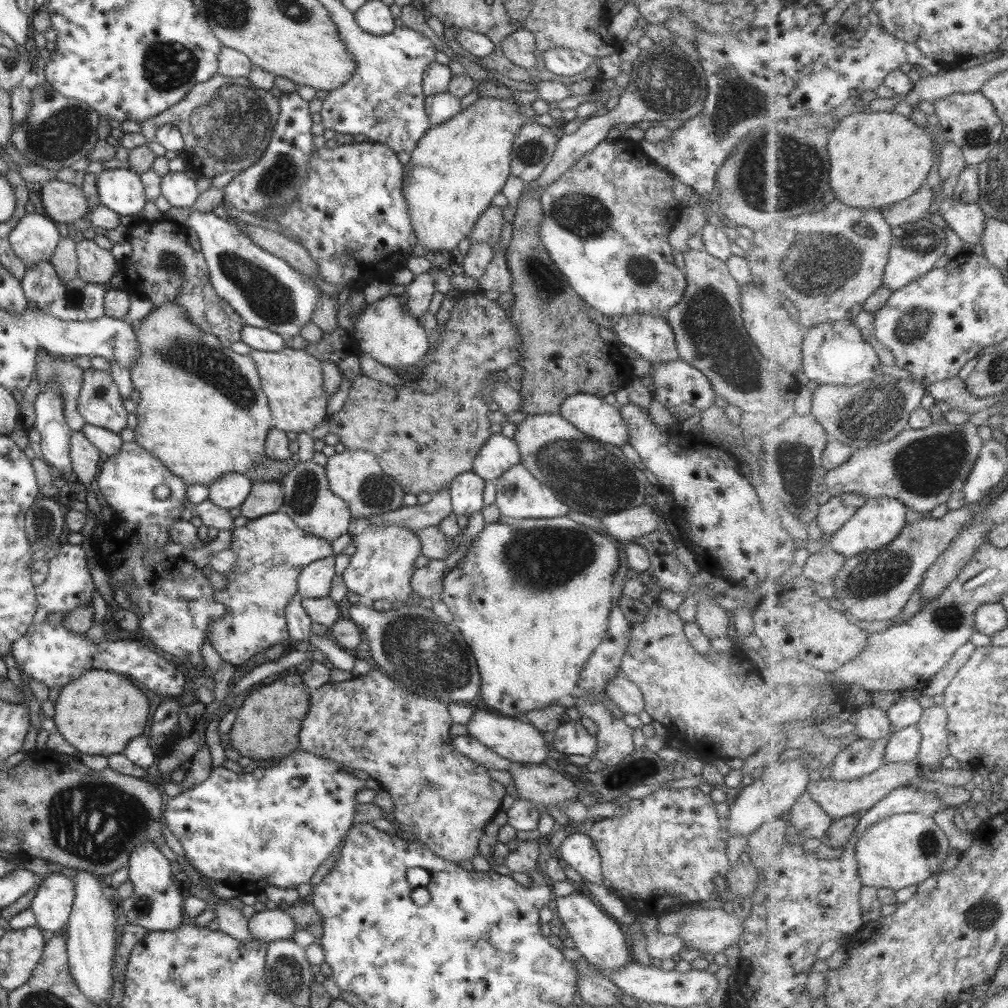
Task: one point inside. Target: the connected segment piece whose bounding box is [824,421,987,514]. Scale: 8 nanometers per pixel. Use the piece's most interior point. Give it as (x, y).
(922, 467)

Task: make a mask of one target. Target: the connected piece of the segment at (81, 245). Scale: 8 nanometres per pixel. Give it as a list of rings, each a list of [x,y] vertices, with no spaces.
[[[92,240],[76,242],[76,276],[84,283],[103,284],[117,270],[117,260],[109,250],[97,247]]]

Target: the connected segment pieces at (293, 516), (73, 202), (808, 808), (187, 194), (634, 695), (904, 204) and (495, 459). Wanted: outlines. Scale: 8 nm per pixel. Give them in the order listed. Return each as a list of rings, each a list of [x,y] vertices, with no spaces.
[[[312,460],[297,461],[292,465],[292,469],[279,482],[283,502],[278,511],[288,516],[303,532],[327,542],[350,532],[353,529],[353,518],[347,505],[329,490],[325,469]]]
[[[55,179],[42,182],[40,199],[44,215],[53,223],[73,223],[88,214],[82,191],[67,182]]]
[[[808,790],[797,799],[795,806],[787,815],[788,820],[791,820],[799,832],[800,839],[822,839],[833,823],[831,817]]]
[[[190,170],[169,171],[160,178],[160,195],[166,198],[173,208],[188,209],[198,197],[199,192],[195,188],[195,182]]]
[[[621,672],[607,681],[604,693],[625,714],[637,714],[644,708],[642,693]]]
[[[925,183],[913,196],[901,202],[884,206],[880,212],[892,227],[903,226],[925,219],[929,215],[929,208],[933,202],[933,190]]]
[[[493,433],[473,457],[472,471],[484,481],[493,482],[509,467],[517,463],[519,463],[519,453],[514,440]]]

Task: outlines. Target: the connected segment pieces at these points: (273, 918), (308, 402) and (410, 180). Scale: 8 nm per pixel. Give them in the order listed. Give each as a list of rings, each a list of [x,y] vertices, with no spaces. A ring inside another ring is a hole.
[[[270,906],[262,911],[255,911],[248,919],[248,931],[255,940],[264,943],[272,940],[291,939],[295,932],[293,921],[283,908]]]
[[[283,347],[277,352],[251,349],[248,353],[255,364],[261,390],[266,396],[273,427],[283,432],[309,433],[325,418],[327,396],[322,387],[320,362],[304,350]]]
[[[478,98],[453,118],[431,126],[421,136],[415,148],[411,150],[408,165],[403,167],[404,179],[400,189],[416,244],[422,246],[428,255],[437,251],[448,255],[451,250],[457,248],[459,240],[469,237],[475,222],[490,205],[491,198],[501,192],[503,183],[510,176],[511,142],[515,132],[525,121],[511,99]]]

